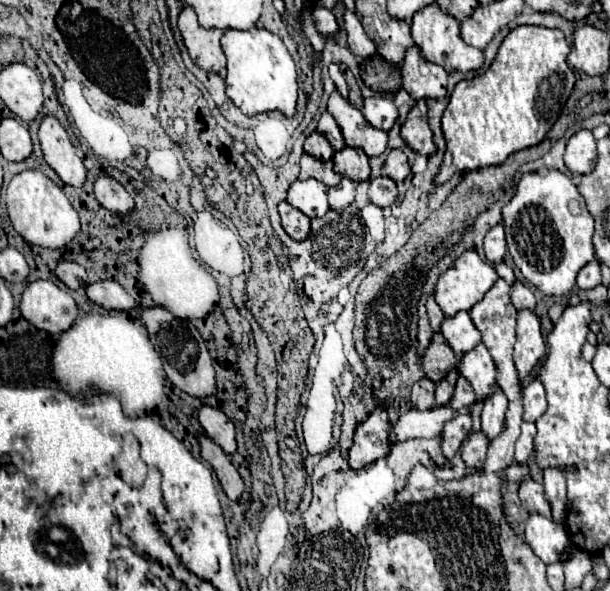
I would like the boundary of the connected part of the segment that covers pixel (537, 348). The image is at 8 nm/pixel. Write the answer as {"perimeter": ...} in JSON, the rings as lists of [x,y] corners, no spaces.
{"perimeter":[[[532,310],[518,312],[516,344],[514,344],[514,364],[520,378],[528,378],[536,362],[546,354],[544,338],[540,334],[540,320]]]}

